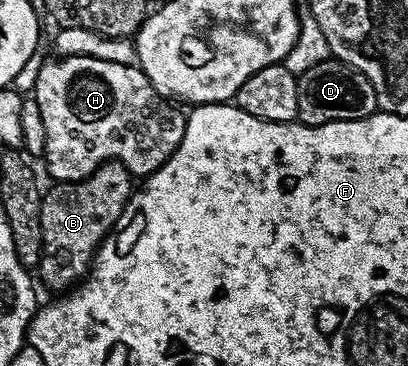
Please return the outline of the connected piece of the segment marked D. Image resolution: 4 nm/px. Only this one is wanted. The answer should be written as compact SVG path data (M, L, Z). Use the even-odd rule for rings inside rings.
M329 57L314 69L296 76L298 85L298 113L296 119L308 127L326 125L334 121L358 121L377 114L374 85L358 69L349 63L342 63L335 57Z

